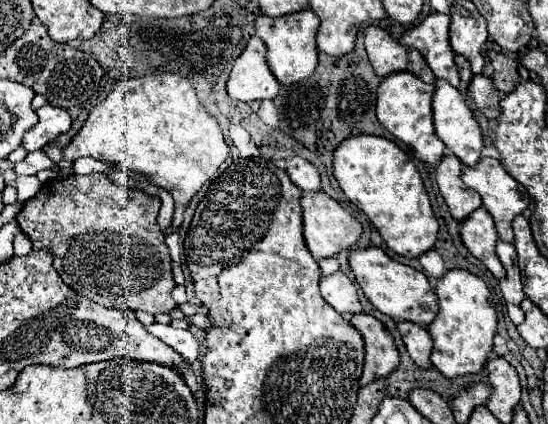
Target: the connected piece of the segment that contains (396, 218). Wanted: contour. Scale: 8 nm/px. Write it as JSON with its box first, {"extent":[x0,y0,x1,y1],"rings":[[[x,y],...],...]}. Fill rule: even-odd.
{"extent":[333,135,439,257],"rings":[[[375,135],[349,137],[333,155],[333,175],[349,201],[371,219],[391,251],[403,257],[421,257],[435,247],[439,223],[429,195],[413,161],[393,141]]]}

